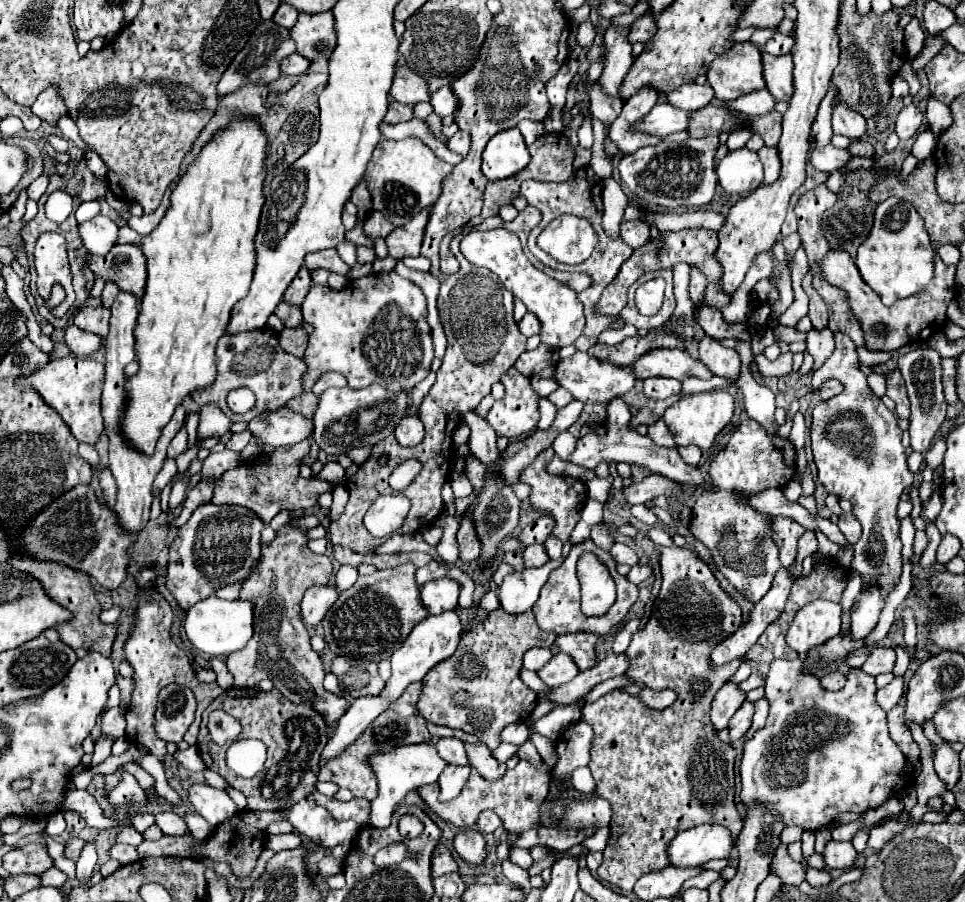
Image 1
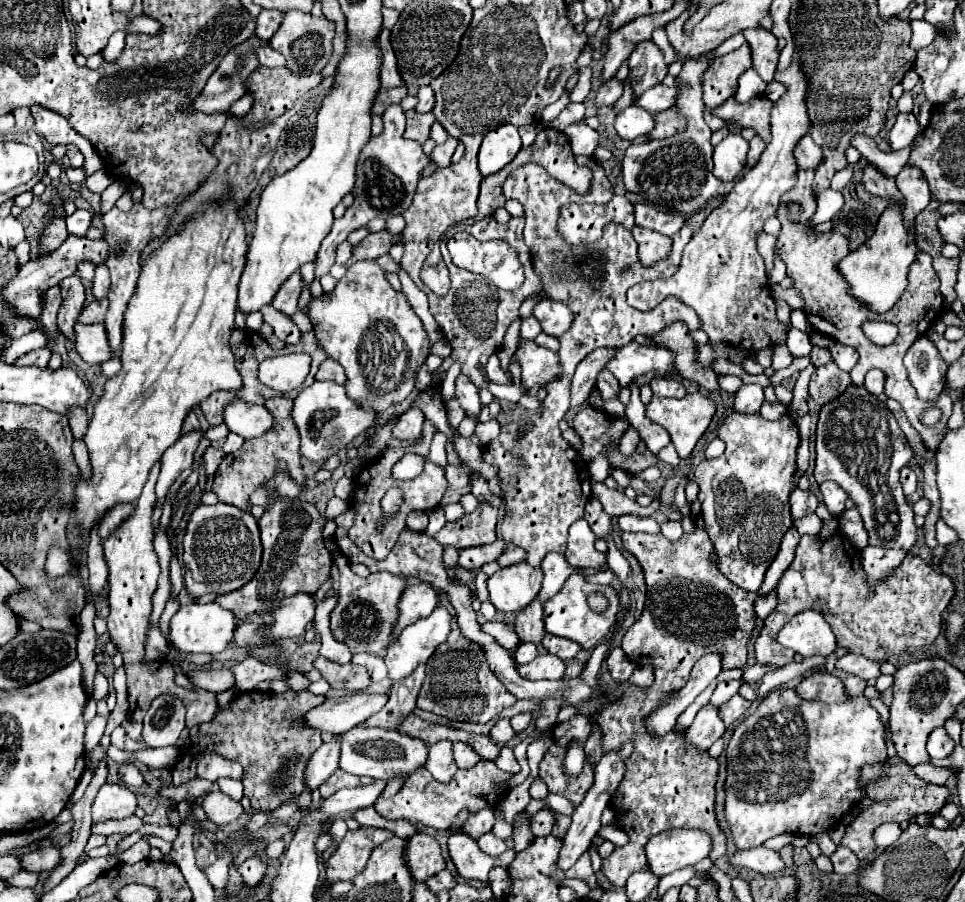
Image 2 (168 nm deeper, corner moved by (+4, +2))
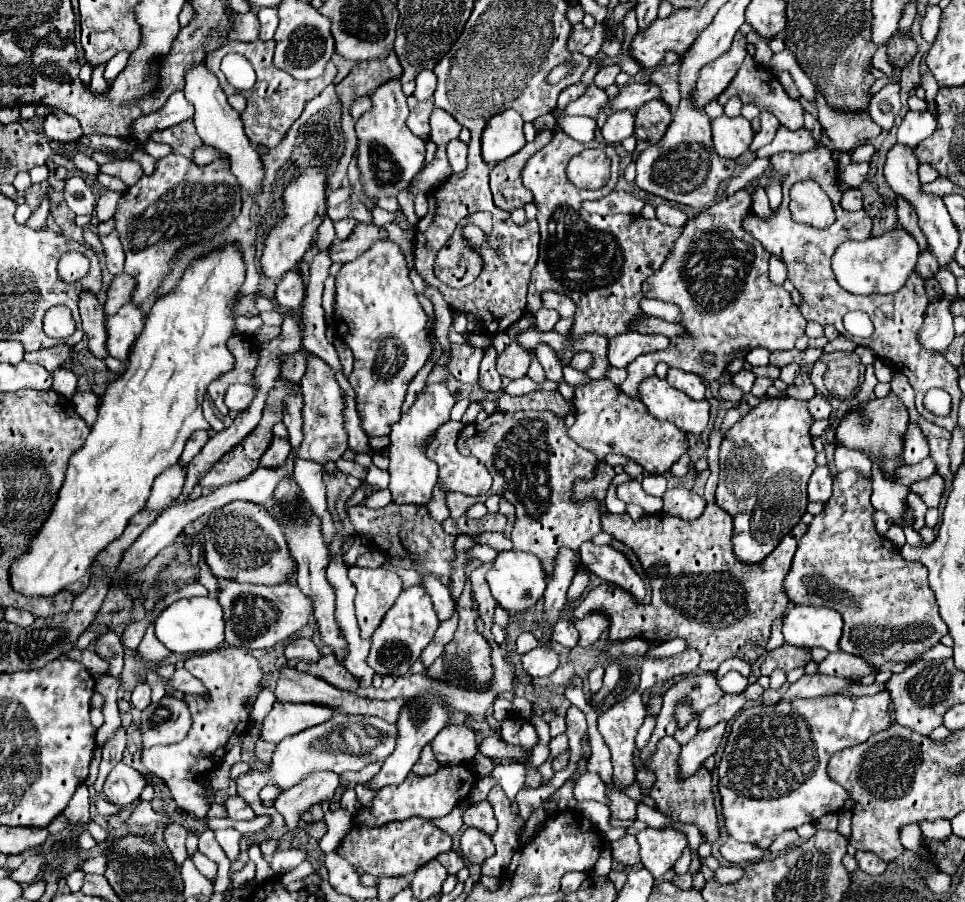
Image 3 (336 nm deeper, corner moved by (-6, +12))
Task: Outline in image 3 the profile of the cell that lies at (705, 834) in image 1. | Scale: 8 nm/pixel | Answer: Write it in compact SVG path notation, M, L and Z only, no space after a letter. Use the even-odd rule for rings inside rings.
M646 828L636 836L640 844L640 862L658 880L668 872L688 846L688 838L674 828L654 830Z

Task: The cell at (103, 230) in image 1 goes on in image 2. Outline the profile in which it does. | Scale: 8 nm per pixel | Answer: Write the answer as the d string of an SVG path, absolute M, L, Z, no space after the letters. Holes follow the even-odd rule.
M76 210L72 216L68 216L66 224L68 224L68 232L74 236L86 236L86 230L92 228L92 220L94 214L90 210Z

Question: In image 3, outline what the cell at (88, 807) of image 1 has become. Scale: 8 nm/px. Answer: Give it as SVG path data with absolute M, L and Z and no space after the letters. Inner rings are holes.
M196 852L196 854L192 856L192 860L194 860L196 868L198 868L210 882L216 880L216 864L214 864L212 860L208 860L208 858L206 858L204 854L200 854L200 852Z

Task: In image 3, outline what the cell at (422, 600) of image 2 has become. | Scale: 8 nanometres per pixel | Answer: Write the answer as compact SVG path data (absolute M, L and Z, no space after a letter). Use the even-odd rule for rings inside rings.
M406 588L394 602L394 606L386 612L382 618L382 624L376 628L368 654L368 664L374 668L380 676L402 676L408 672L408 668L420 658L422 650L430 644L440 620L432 608L432 602L428 594L420 588Z

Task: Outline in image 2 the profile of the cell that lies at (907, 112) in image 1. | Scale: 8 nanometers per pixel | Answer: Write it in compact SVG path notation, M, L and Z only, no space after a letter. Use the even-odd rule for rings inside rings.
M906 112L906 114L898 114L896 116L896 122L888 134L888 142L892 146L892 150L902 150L906 148L914 136L920 132L920 124L916 120L916 116L912 112Z

